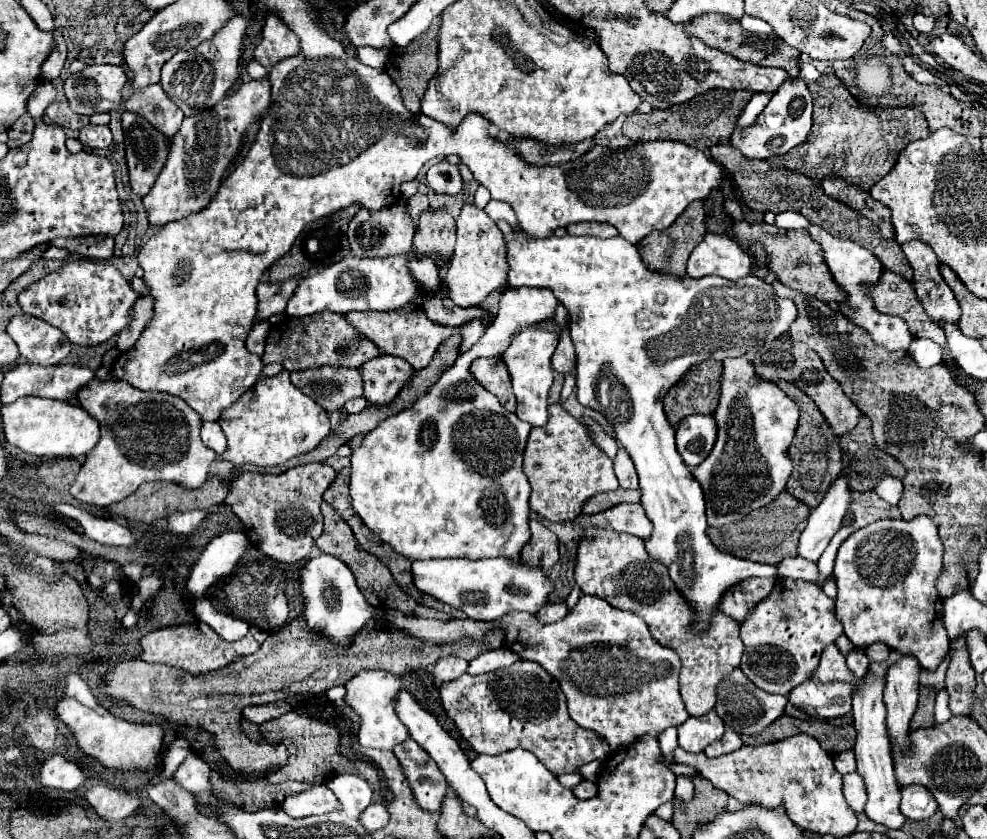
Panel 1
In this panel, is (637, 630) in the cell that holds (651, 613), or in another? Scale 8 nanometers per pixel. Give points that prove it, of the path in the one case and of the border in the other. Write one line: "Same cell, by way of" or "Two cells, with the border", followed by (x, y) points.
Two cells, with the border (609, 603), (611, 606), (619, 608), (619, 610), (634, 612), (637, 616), (640, 616), (647, 623), (651, 636), (661, 646), (673, 650)

